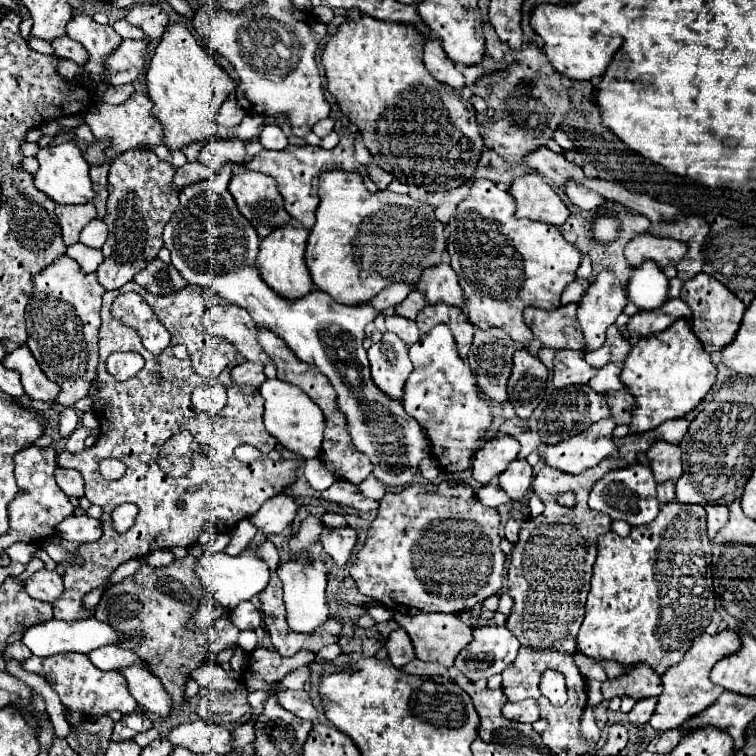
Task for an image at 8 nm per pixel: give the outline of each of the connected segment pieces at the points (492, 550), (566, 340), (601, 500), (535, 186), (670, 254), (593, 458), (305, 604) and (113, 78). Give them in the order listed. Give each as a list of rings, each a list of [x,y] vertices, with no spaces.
[[[444,480],[434,486],[410,484],[402,492],[386,492],[380,500],[380,510],[368,528],[368,538],[350,566],[360,594],[370,596],[378,604],[410,614],[410,612],[446,612],[456,614],[482,604],[488,596],[500,592],[504,572],[504,552],[500,550],[500,516],[498,510],[478,502],[474,488],[462,480]]]
[[[578,304],[558,306],[554,310],[524,310],[524,318],[528,328],[532,330],[534,338],[538,338],[544,346],[550,348],[584,348],[584,336],[580,334],[578,318],[576,318]]]
[[[634,464],[622,470],[610,470],[602,480],[594,484],[588,498],[588,506],[592,510],[608,514],[612,520],[626,520],[632,526],[652,522],[660,512],[660,504],[656,500],[656,480],[652,478],[652,470],[644,464]]]
[[[534,172],[514,178],[508,192],[516,200],[516,218],[530,218],[552,226],[562,226],[570,214],[562,198]]]
[[[648,232],[636,236],[624,248],[624,256],[630,268],[638,268],[646,260],[656,262],[660,268],[668,264],[676,266],[680,258],[684,258],[684,252],[686,252],[686,246],[682,242],[676,242],[670,238],[656,238]]]
[[[612,418],[596,422],[596,426],[590,426],[584,430],[584,434],[578,434],[554,446],[546,446],[542,458],[554,470],[580,474],[586,468],[600,464],[600,460],[608,458],[610,454],[616,454],[616,444],[612,442],[614,428],[616,424]]]
[[[306,552],[290,556],[288,562],[282,562],[278,568],[278,576],[284,584],[284,604],[288,612],[288,624],[294,632],[314,632],[328,618],[328,602],[326,602],[326,582],[328,568],[320,558],[310,558]]]
[[[124,40],[122,46],[112,56],[108,56],[108,60],[106,60],[108,80],[114,86],[134,82],[140,76],[140,72],[144,70],[146,52],[148,52],[148,42]]]

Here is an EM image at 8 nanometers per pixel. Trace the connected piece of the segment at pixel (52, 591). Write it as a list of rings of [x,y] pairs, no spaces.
[[[38,570],[26,580],[26,592],[42,602],[54,602],[64,592],[62,576],[56,570]]]

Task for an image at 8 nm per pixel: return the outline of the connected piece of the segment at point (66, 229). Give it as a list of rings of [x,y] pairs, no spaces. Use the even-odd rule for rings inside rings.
[[[92,202],[86,204],[78,204],[78,206],[60,206],[56,204],[56,218],[62,226],[62,238],[64,244],[76,244],[78,242],[78,234],[80,230],[96,218],[96,208]]]

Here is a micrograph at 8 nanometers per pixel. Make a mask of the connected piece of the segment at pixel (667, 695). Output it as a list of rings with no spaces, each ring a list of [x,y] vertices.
[[[722,630],[718,632],[716,636],[710,636],[710,634],[700,634],[692,646],[686,650],[684,654],[684,660],[672,668],[668,668],[668,672],[662,676],[662,684],[664,684],[664,690],[662,694],[658,696],[658,704],[656,704],[656,710],[652,714],[652,728],[654,730],[672,730],[672,728],[680,728],[688,718],[700,714],[702,710],[706,710],[712,702],[716,702],[716,698],[724,692],[720,690],[720,686],[714,686],[710,682],[710,670],[714,668],[714,664],[720,660],[720,658],[726,658],[730,654],[736,654],[738,650],[742,648],[742,642],[740,642],[740,636],[736,634],[736,630]]]

